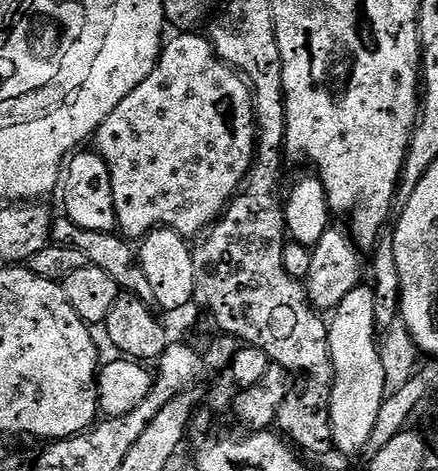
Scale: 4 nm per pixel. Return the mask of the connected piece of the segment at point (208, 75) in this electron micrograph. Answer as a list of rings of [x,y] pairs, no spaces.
[[[175,34],[175,39],[171,43],[169,40],[163,46],[158,56],[158,63],[152,69],[152,73],[148,73],[148,77],[144,77],[144,81],[140,81],[140,85],[136,85],[136,89],[132,89],[132,93],[128,93],[128,97],[124,97],[124,101],[120,101],[120,105],[116,105],[116,109],[112,109],[112,113],[105,115],[102,124],[98,126],[96,150],[108,165],[108,173],[112,177],[112,201],[118,218],[117,230],[127,240],[141,240],[148,232],[155,231],[157,227],[167,227],[187,237],[201,236],[203,232],[213,227],[214,222],[222,216],[226,206],[245,183],[250,166],[254,164],[256,124],[254,122],[254,96],[250,84],[235,68],[229,67],[224,60],[219,59],[214,54],[214,46],[211,45],[209,38],[205,34],[200,34]]]

